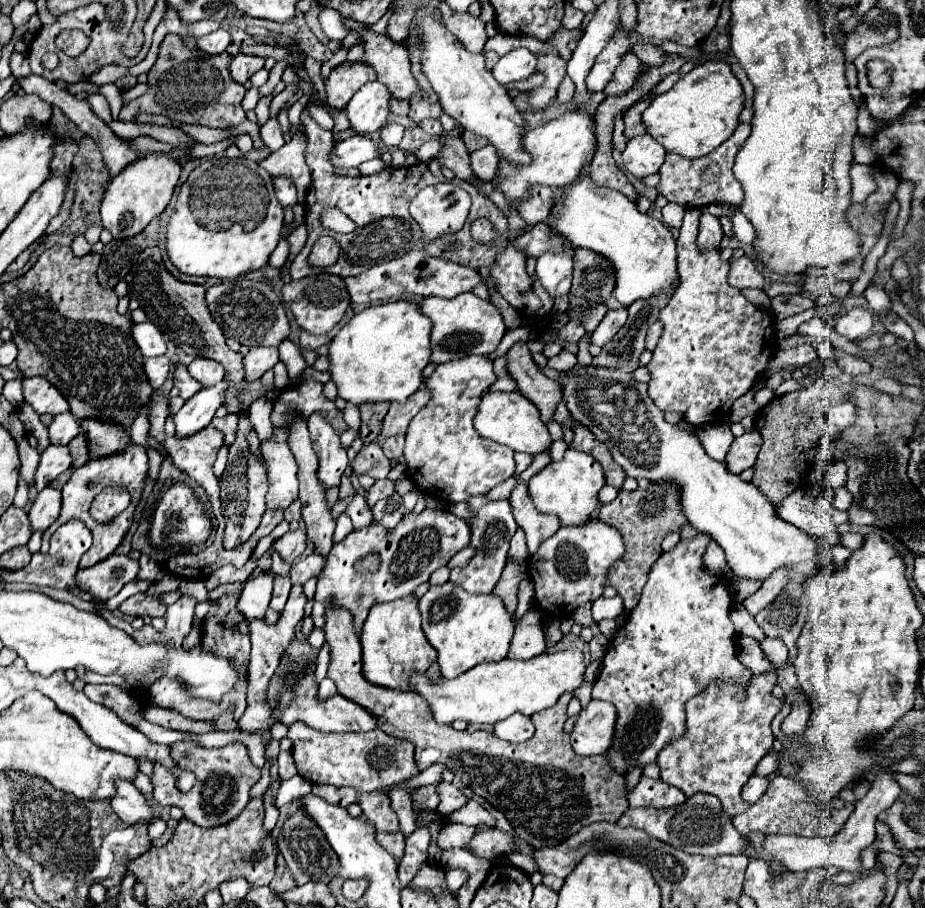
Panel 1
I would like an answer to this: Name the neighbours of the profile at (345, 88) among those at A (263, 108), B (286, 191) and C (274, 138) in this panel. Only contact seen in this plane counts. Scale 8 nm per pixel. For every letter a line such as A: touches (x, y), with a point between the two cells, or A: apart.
A: apart
B: apart
C: apart

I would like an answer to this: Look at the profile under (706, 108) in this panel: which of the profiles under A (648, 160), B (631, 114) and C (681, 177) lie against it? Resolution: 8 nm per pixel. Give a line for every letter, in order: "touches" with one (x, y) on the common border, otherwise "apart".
A: touches (657, 141)
B: touches (643, 113)
C: touches (703, 155)

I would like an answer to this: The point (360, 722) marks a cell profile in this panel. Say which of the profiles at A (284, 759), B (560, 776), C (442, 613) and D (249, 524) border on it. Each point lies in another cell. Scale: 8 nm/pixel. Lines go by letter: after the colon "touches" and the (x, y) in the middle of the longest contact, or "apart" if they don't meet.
A: apart
B: touches (362, 706)
C: apart
D: apart

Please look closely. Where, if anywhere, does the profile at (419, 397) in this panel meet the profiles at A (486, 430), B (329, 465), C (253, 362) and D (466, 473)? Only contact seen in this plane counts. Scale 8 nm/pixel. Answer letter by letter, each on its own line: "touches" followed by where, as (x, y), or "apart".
A: apart
B: apart
C: apart
D: touches (421, 408)

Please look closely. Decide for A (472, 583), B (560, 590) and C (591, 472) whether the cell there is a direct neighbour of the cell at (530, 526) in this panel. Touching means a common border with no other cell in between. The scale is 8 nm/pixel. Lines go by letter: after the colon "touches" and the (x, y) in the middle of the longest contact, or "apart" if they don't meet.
A: touches (512, 513)
B: touches (544, 541)
C: touches (540, 511)

